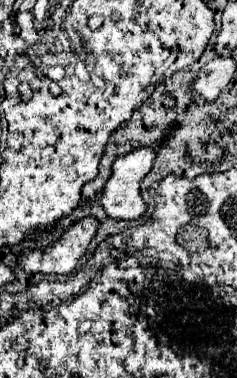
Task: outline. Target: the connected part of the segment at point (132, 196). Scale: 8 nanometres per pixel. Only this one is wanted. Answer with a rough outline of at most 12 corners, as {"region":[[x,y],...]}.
{"region":[[156,150],[116,158],[102,192],[110,218],[138,220],[146,212],[140,182]]}

